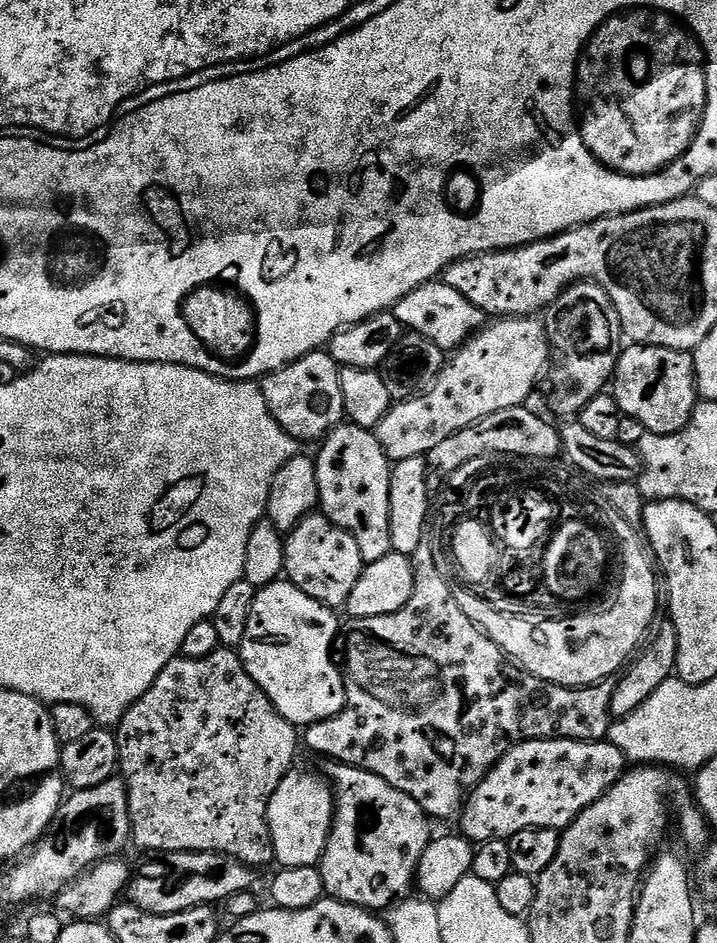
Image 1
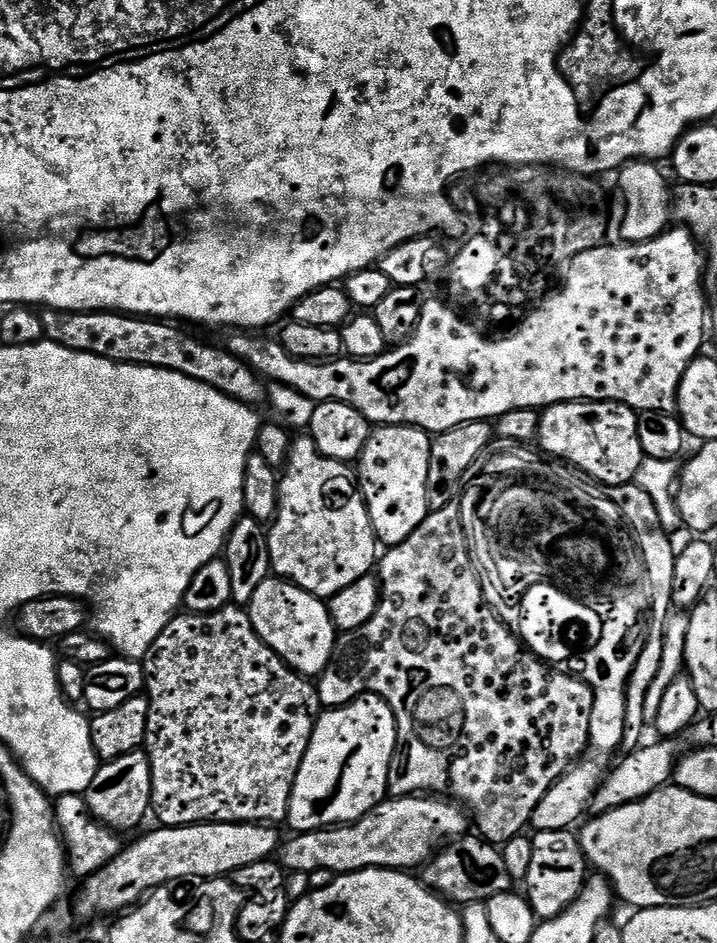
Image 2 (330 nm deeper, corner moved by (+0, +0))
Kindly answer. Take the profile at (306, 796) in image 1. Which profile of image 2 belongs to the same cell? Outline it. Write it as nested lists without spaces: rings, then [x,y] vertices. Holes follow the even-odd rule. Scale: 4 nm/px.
[[[365,694],[356,697],[341,708],[321,711],[313,723],[310,746],[306,746],[302,766],[296,775],[288,807],[287,827],[292,827],[291,831],[298,833],[352,824],[372,808],[377,808],[388,796],[390,762],[395,754],[396,719],[390,706],[381,696]]]

